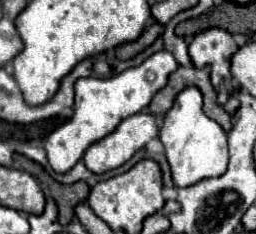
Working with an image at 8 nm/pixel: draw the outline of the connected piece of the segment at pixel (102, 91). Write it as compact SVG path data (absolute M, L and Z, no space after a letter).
M159 51L151 55L145 63L125 69L123 73L111 77L111 79L95 79L95 77L85 77L75 83L75 113L73 117L55 129L45 143L47 149L47 159L53 167L55 173L67 173L69 169L75 167L75 163L83 157L83 149L91 145L91 141L99 141L99 137L107 137L123 117L129 117L131 113L143 111L153 95L167 85L169 75L177 69L177 61L171 53Z

